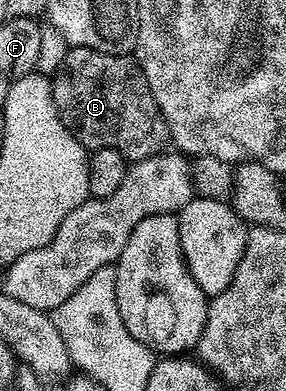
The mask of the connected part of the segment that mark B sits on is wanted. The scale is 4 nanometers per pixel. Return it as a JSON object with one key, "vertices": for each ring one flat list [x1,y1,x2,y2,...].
{"vertices":[[73,47,65,53,64,60,58,65,57,71,50,76,50,82,52,82,52,88,50,88,52,104,56,106,55,118,60,119,66,130,68,130,89,152,94,152,98,149,114,149,118,153,122,153,124,159,132,163,137,163,143,159,150,158,151,155,161,154,161,152,167,148,164,146,169,146,170,136,168,134,168,126,166,125,166,121,160,116,158,105,154,101,154,97,148,91,146,77,142,73,142,69,135,58,129,57,128,55,111,55,110,53,102,53,94,49,86,49,85,47]]}

